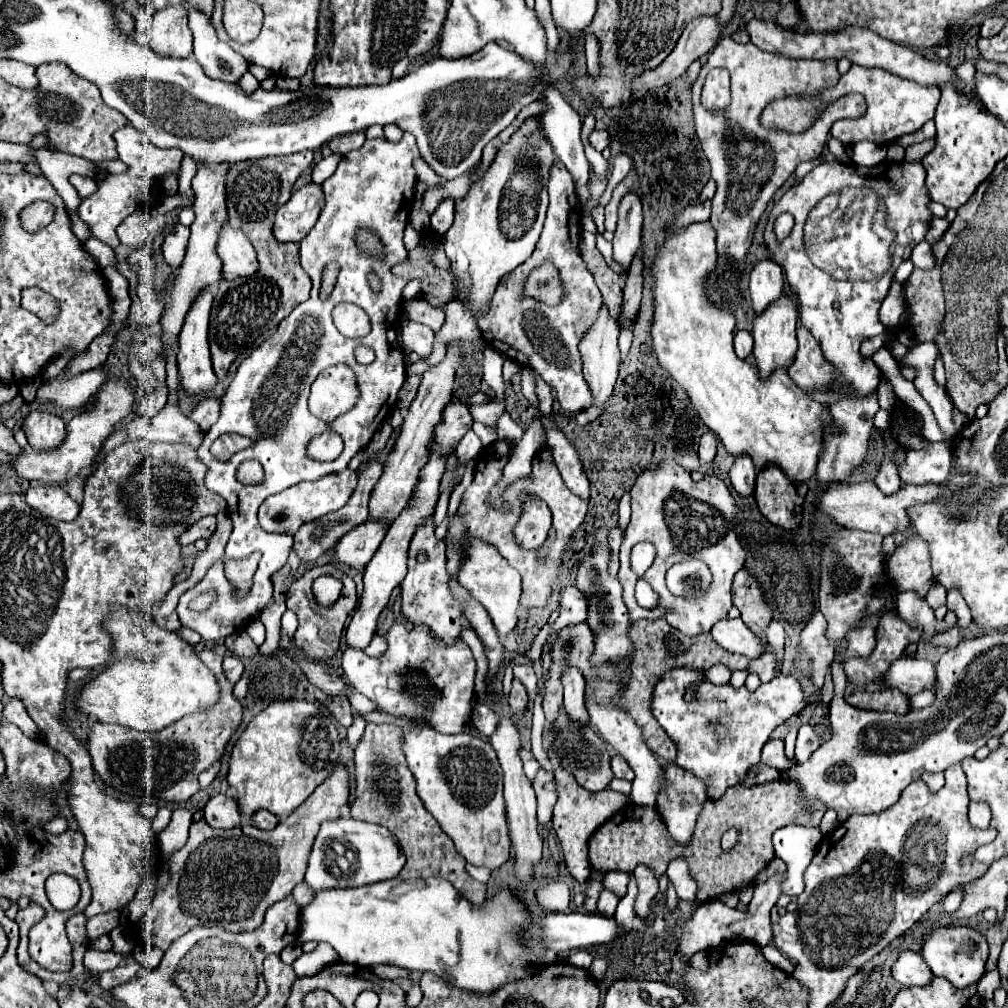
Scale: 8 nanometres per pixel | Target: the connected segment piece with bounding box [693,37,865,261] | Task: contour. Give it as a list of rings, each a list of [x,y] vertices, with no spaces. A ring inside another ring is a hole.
[[[721,37],[717,47],[709,53],[695,85],[693,85],[693,113],[695,129],[701,147],[711,163],[711,179],[717,183],[717,193],[711,201],[711,225],[717,233],[719,255],[737,257],[741,261],[751,247],[751,231],[763,215],[773,193],[785,183],[801,161],[811,161],[821,155],[831,125],[837,119],[861,117],[865,113],[865,99],[861,95],[845,95],[831,101],[815,123],[803,133],[787,133],[781,129],[765,129],[761,125],[763,109],[775,99],[811,97],[823,89],[835,87],[839,81],[837,61],[805,61],[789,59],[757,49],[753,43],[735,43],[731,37]],[[715,67],[725,67],[731,73],[733,93],[731,103],[723,109],[705,109],[701,105],[701,87],[705,75]]]

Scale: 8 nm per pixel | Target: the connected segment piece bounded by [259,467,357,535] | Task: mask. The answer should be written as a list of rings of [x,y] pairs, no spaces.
[[[349,467],[339,471],[339,473],[329,473],[317,481],[303,481],[303,483],[297,483],[277,495],[271,495],[267,497],[261,507],[259,507],[259,525],[269,531],[269,533],[287,533],[287,535],[295,535],[297,529],[303,525],[303,523],[313,523],[317,521],[319,517],[323,517],[325,513],[331,513],[331,511],[337,511],[341,509],[349,497],[353,495],[357,487],[357,473],[351,471]]]

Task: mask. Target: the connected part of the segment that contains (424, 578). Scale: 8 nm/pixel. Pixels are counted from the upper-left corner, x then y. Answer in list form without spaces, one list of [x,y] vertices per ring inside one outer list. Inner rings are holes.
[[[433,519],[425,521],[413,535],[409,545],[409,571],[407,577],[401,583],[401,611],[403,615],[413,623],[427,623],[435,635],[445,639],[445,643],[453,643],[453,639],[459,639],[461,627],[469,627],[465,623],[465,617],[461,615],[461,607],[457,607],[457,601],[453,595],[449,595],[449,575],[445,571],[445,543],[435,539],[433,533]],[[423,551],[427,555],[425,561],[417,561],[417,553]]]

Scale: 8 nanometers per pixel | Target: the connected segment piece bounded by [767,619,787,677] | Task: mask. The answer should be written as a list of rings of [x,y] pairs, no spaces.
[[[773,621],[771,625],[769,625],[769,629],[767,629],[767,639],[769,639],[769,643],[773,645],[773,649],[777,649],[775,651],[775,677],[781,673],[781,661],[783,661],[783,647],[785,647],[785,637],[787,637],[787,633],[785,633],[785,625],[781,623],[781,621]]]

